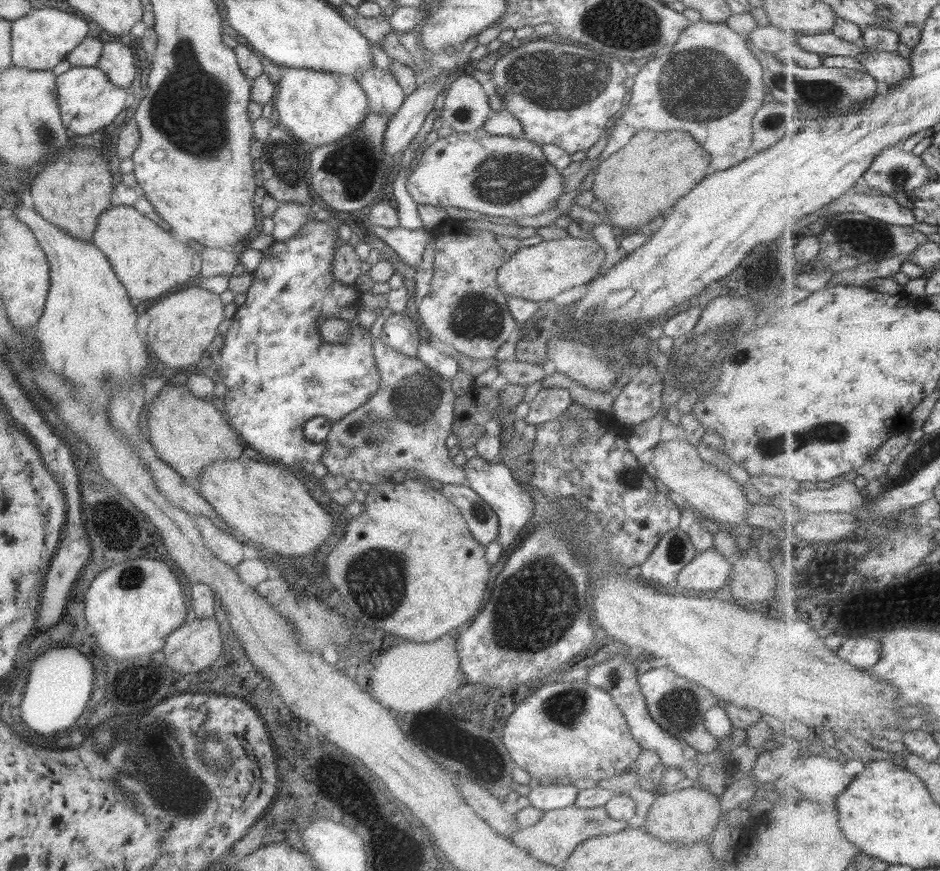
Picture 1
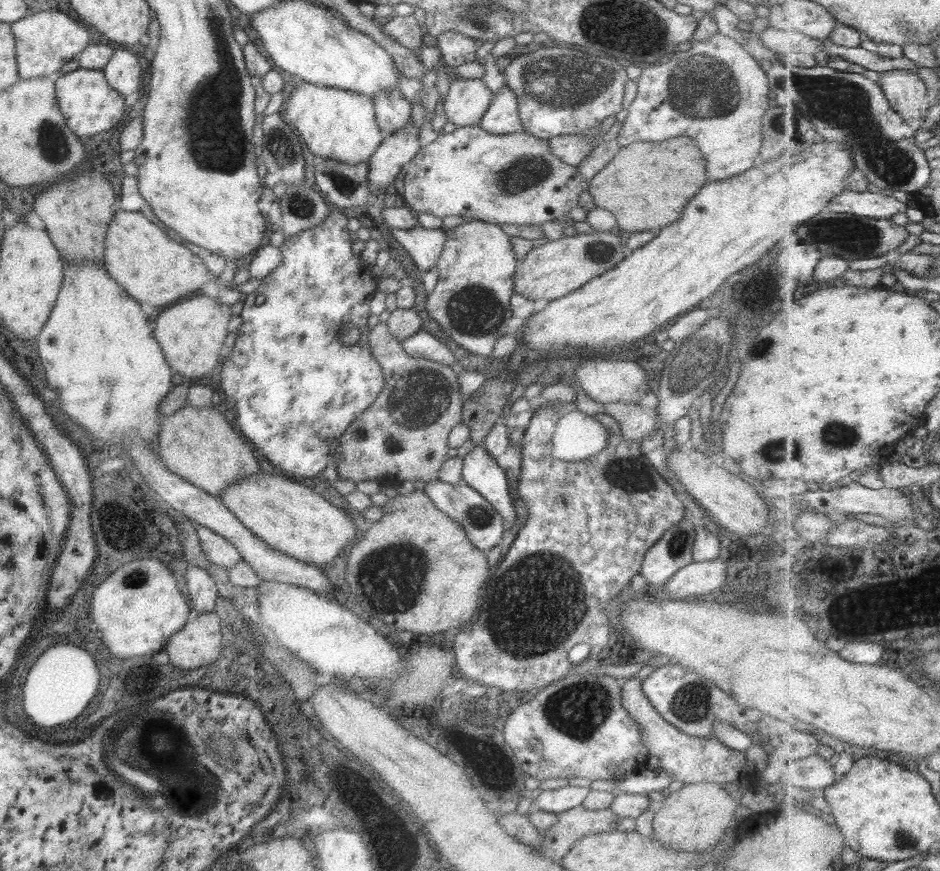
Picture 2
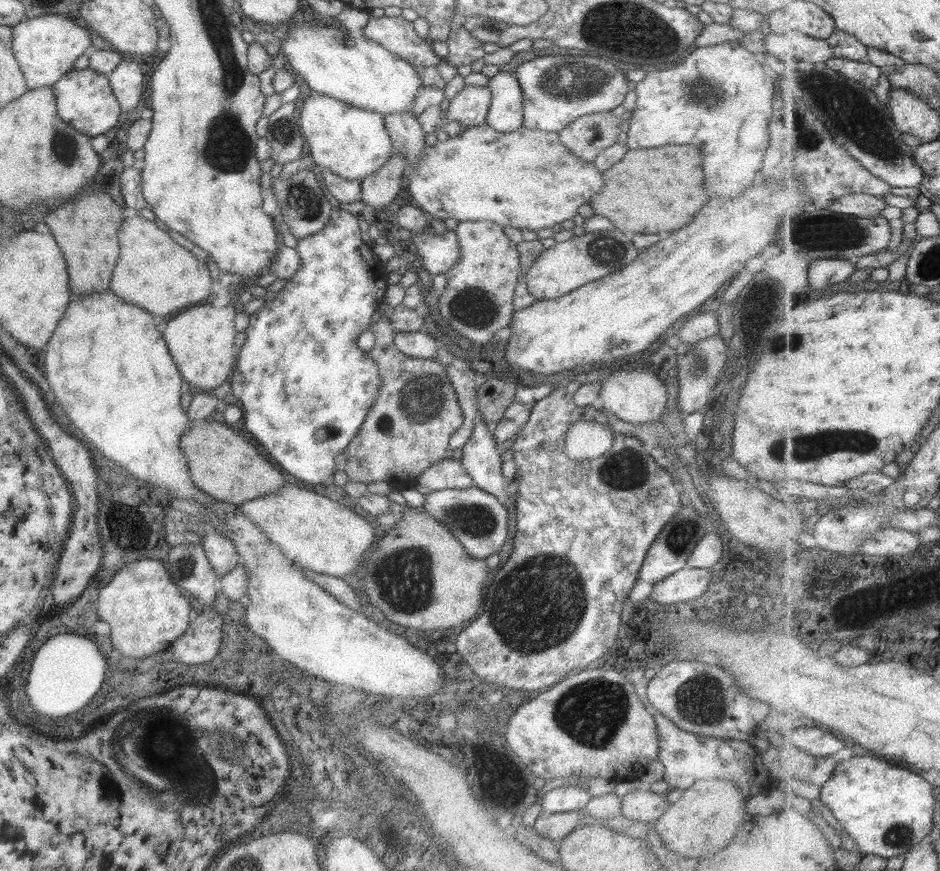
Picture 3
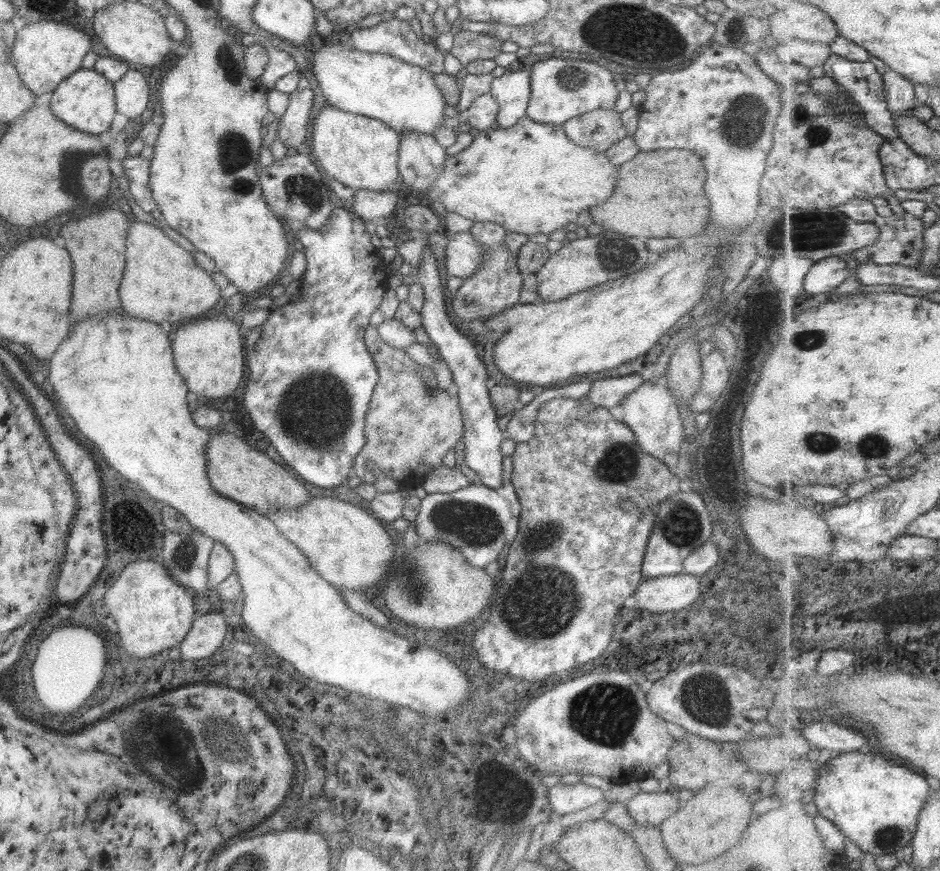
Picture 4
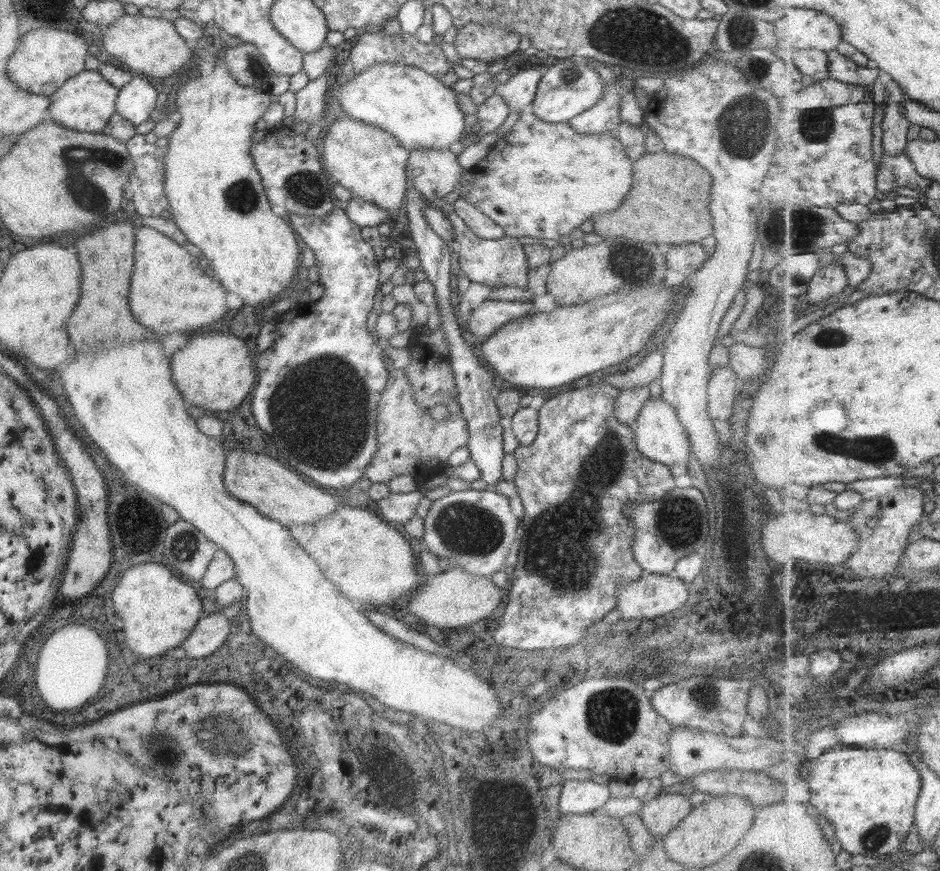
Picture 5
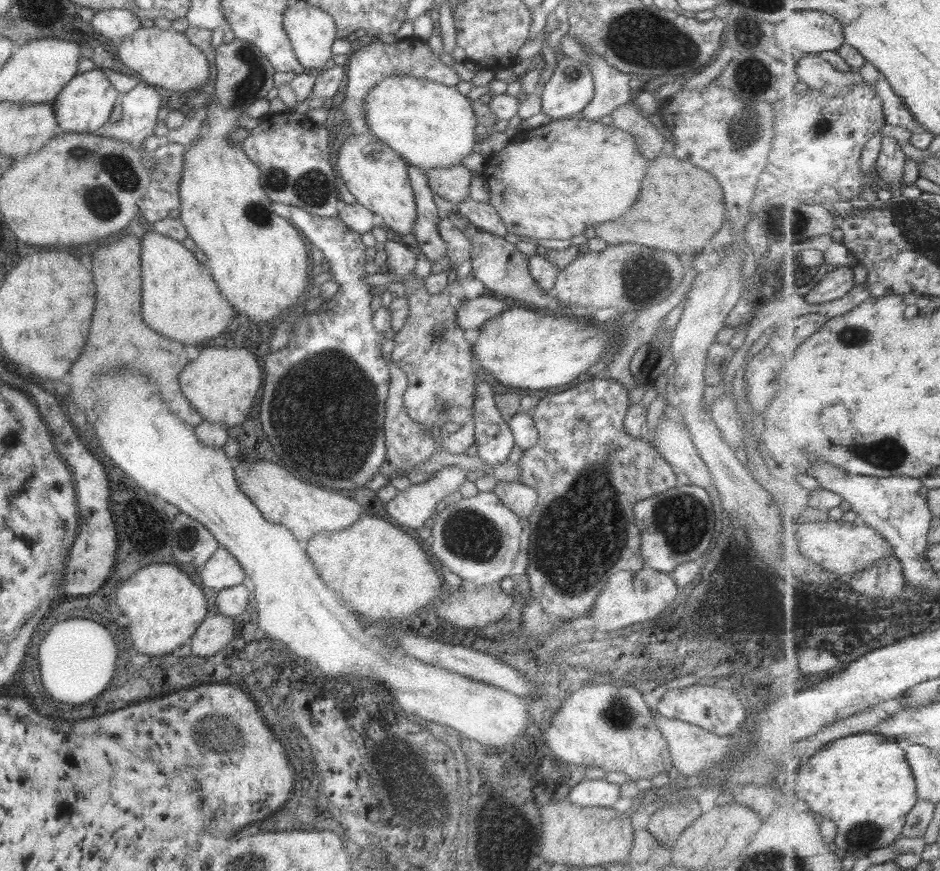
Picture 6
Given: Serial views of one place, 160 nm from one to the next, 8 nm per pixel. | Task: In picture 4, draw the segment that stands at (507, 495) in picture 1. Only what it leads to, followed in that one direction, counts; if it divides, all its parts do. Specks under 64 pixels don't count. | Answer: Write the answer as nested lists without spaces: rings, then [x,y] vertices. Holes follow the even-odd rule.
[[[426,246],[422,250],[422,259],[418,264],[414,276],[423,291],[423,304],[420,314],[421,325],[427,333],[429,342],[435,345],[439,358],[451,372],[452,392],[457,396],[458,406],[462,420],[462,439],[464,464],[477,475],[477,483],[492,489],[501,486],[502,460],[499,451],[501,442],[506,438],[503,428],[499,424],[499,418],[491,408],[488,390],[485,387],[487,368],[481,364],[475,348],[461,331],[457,331],[455,325],[449,322],[450,315],[445,312],[445,300],[443,300],[443,283],[439,278],[436,261],[440,260],[439,251],[431,251]]]

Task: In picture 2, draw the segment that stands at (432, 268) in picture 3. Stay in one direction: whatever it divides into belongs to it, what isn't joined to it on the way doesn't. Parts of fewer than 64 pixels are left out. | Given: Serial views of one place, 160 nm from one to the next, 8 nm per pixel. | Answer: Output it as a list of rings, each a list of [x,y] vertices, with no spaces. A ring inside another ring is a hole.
[[[417,226],[407,230],[389,229],[393,238],[409,254],[419,272],[425,273],[434,268],[445,242],[445,234],[441,228],[427,230]]]

